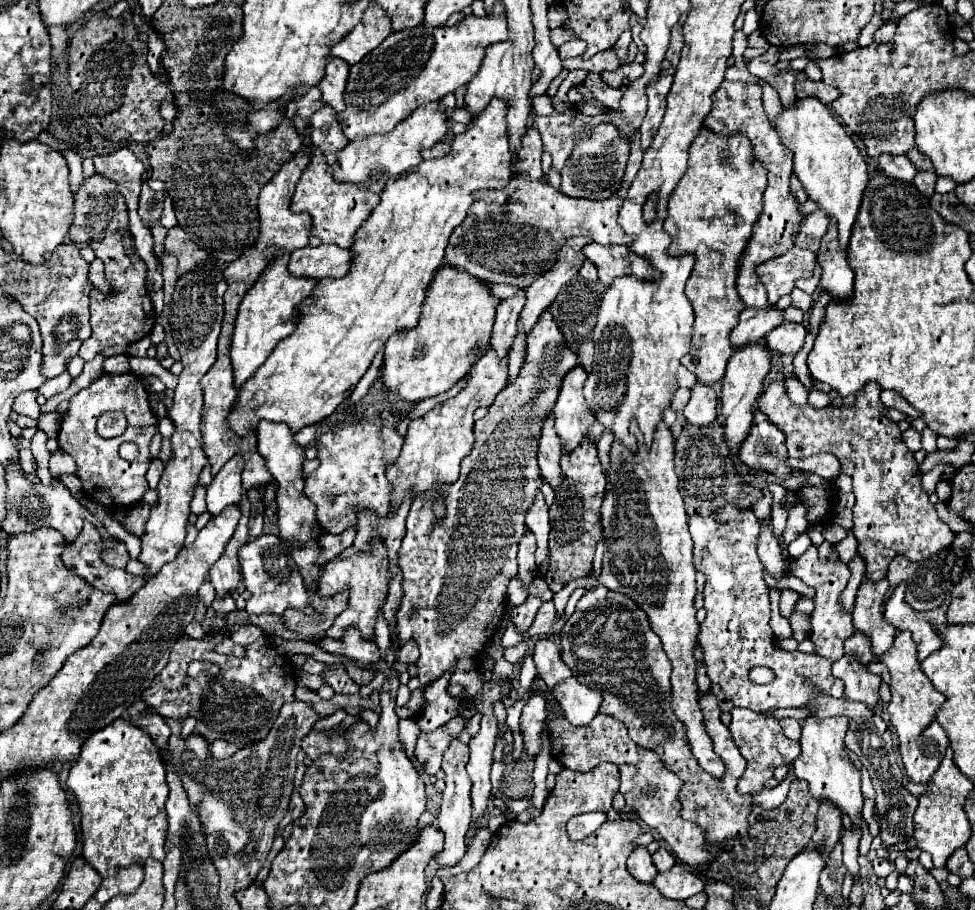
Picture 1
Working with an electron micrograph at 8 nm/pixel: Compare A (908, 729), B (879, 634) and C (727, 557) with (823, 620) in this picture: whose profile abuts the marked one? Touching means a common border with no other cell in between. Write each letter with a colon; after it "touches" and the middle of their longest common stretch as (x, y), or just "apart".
A: apart
B: touches (852, 621)
C: touches (823, 656)

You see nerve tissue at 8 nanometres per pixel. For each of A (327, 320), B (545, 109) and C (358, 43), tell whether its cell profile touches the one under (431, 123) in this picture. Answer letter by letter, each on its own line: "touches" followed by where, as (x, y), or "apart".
A: touches (399, 176)
B: apart
C: apart

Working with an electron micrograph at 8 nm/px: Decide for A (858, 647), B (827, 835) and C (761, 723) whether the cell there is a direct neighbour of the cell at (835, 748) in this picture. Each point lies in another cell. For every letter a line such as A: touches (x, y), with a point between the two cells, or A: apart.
A: apart
B: touches (833, 803)
C: touches (799, 753)

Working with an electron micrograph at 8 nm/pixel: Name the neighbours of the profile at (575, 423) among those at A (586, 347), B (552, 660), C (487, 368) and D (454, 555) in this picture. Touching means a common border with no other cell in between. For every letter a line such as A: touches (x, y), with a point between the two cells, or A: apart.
A: touches (583, 367)
B: apart
C: apart
D: touches (560, 383)

